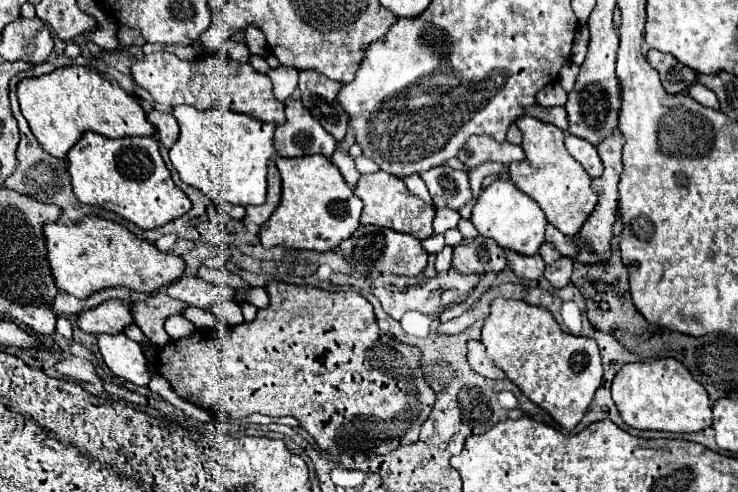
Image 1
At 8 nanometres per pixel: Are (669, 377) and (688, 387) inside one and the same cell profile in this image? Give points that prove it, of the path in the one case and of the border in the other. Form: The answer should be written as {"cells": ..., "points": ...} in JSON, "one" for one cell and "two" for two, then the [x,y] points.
{"cells":"one","points":[[672,390]]}

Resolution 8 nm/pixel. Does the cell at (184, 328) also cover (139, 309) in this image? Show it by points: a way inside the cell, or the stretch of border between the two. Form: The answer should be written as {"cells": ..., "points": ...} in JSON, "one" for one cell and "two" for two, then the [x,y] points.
{"cells":"two","points":[[171,340],[171,337],[166,333],[164,323],[170,315],[182,314]]}

